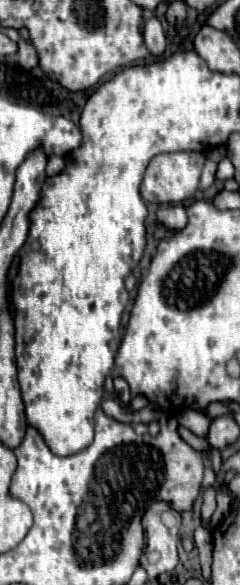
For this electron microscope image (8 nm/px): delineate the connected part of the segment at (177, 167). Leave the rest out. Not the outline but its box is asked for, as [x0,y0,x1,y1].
[142,151,204,203]

